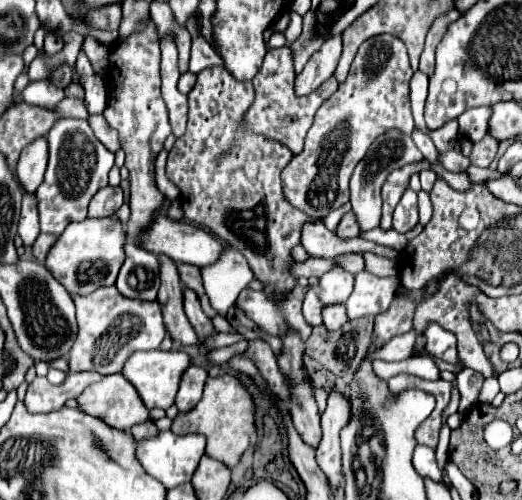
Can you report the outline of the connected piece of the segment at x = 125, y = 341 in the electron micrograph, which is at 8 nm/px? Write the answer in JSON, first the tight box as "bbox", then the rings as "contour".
{"bbox":[67,287,167,375],"contour":[[[103,287],[89,295],[73,297],[77,307],[77,339],[67,355],[69,371],[95,371],[99,375],[121,373],[125,361],[137,349],[159,349],[167,329],[163,325],[159,301],[139,301],[123,297],[117,287]]]}

